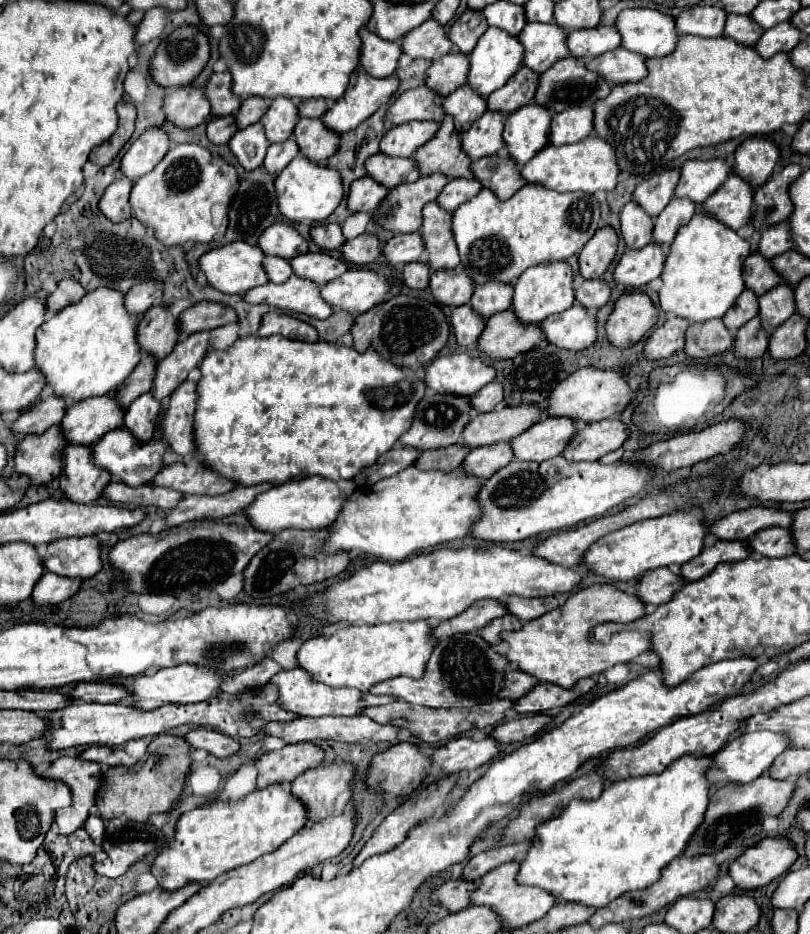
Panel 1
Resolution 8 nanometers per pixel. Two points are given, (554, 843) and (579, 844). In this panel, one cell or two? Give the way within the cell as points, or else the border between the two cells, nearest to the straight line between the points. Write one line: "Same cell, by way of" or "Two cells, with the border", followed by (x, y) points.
Same cell, by way of (567, 832)

